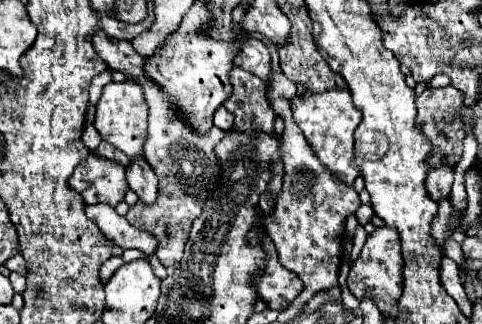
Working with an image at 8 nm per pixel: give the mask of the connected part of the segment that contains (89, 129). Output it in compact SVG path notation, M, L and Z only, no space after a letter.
M89 123L89 125L85 125L85 129L83 129L83 143L93 151L93 149L97 149L97 145L101 143L101 137L99 137L99 133L95 131L95 127Z

